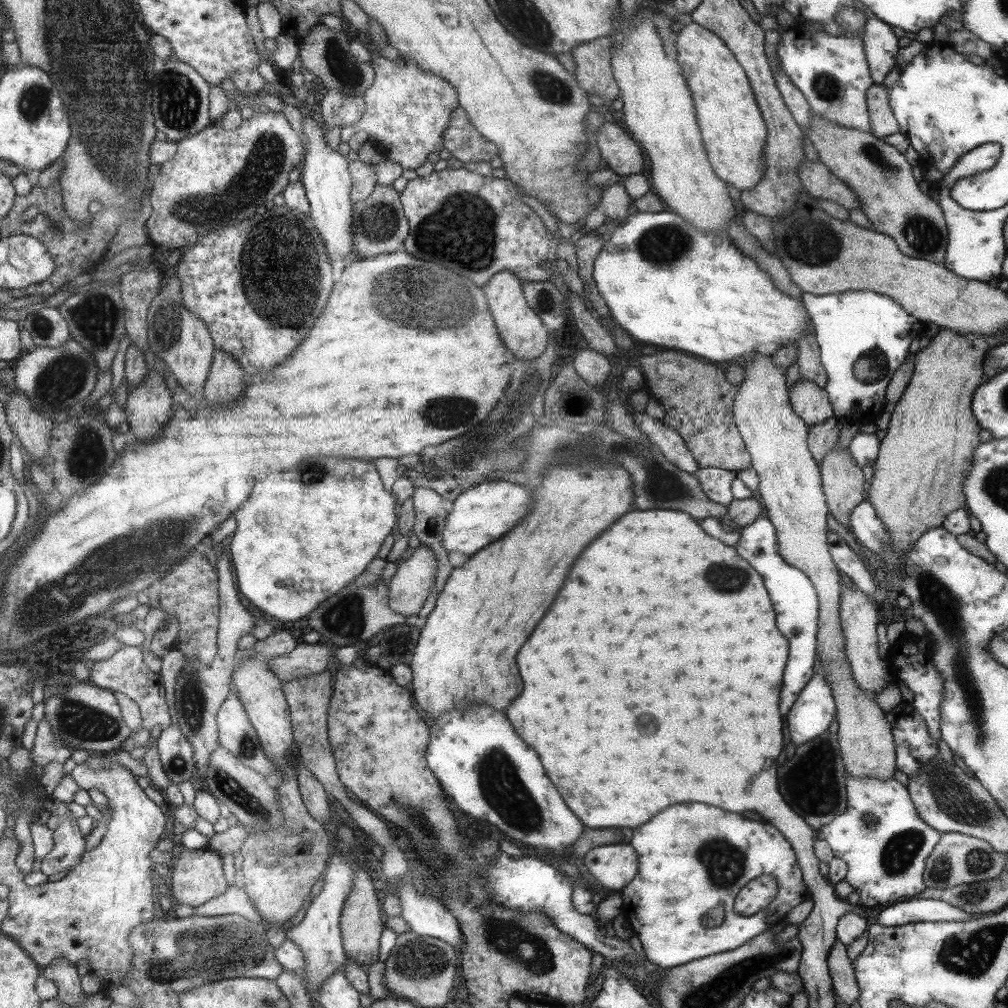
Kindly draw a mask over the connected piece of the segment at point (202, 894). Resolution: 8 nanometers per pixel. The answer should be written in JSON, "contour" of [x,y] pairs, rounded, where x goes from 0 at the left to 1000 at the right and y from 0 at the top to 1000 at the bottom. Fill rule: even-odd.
{"contour":[[[209,841],[188,843],[182,842],[173,855],[167,870],[167,876],[171,883],[172,893],[175,896],[187,897],[192,901],[203,898],[210,894],[212,890],[224,885],[224,871],[222,871],[222,861],[220,861],[220,850]]]}

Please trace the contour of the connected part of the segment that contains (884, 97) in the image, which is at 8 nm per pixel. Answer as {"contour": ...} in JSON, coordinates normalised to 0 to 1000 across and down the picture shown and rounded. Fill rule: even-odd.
{"contour":[[[867,84],[861,91],[861,107],[863,118],[863,129],[871,137],[877,137],[883,133],[892,131],[893,127],[882,102],[882,89],[877,84]]]}

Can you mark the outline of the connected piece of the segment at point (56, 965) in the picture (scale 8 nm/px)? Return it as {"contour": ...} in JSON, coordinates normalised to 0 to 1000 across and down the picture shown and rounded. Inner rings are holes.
{"contour":[[[58,949],[44,960],[43,966],[59,979],[58,990],[65,997],[77,997],[79,993],[87,991],[89,986],[85,986],[81,980],[81,968],[67,949]]]}

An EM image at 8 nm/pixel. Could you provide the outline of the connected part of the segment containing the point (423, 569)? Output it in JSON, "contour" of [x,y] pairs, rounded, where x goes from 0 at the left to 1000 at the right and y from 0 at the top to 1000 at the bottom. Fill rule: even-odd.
{"contour":[[[417,541],[407,554],[386,566],[386,602],[402,612],[417,607],[433,579],[435,556],[427,542]]]}

